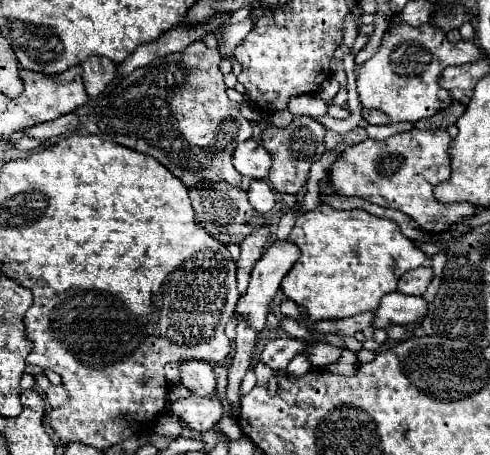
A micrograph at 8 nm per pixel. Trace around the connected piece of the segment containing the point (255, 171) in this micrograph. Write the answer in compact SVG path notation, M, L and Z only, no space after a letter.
M249 139L235 147L233 167L249 179L267 179L271 159L269 159L269 153L265 151L265 147L261 147L261 143Z

